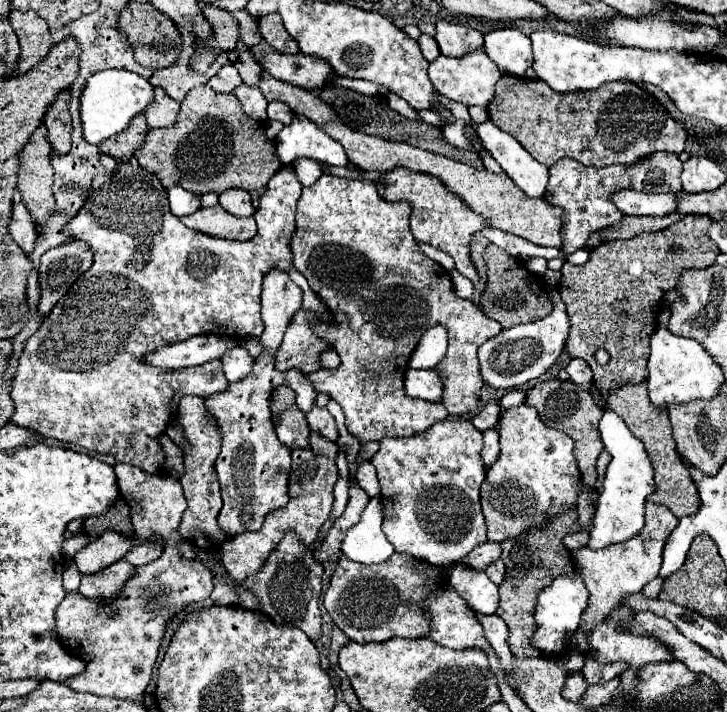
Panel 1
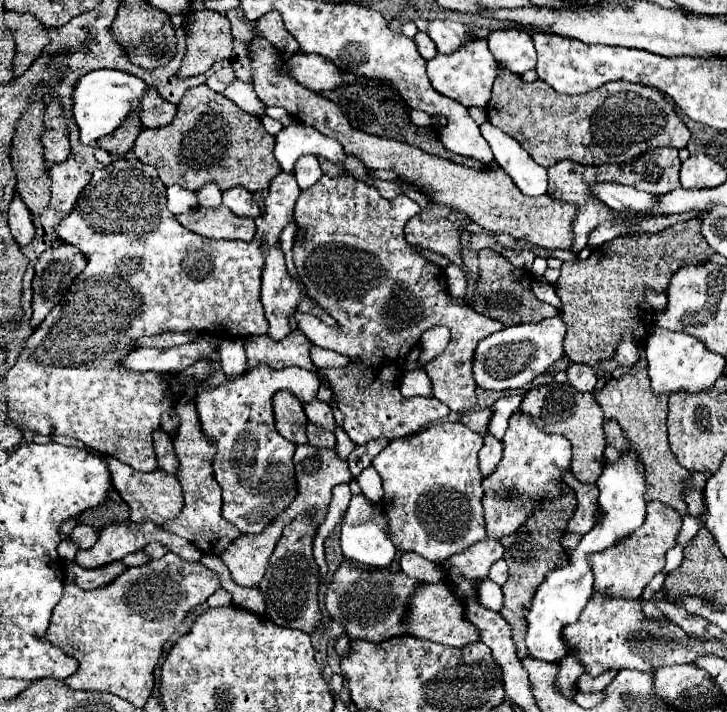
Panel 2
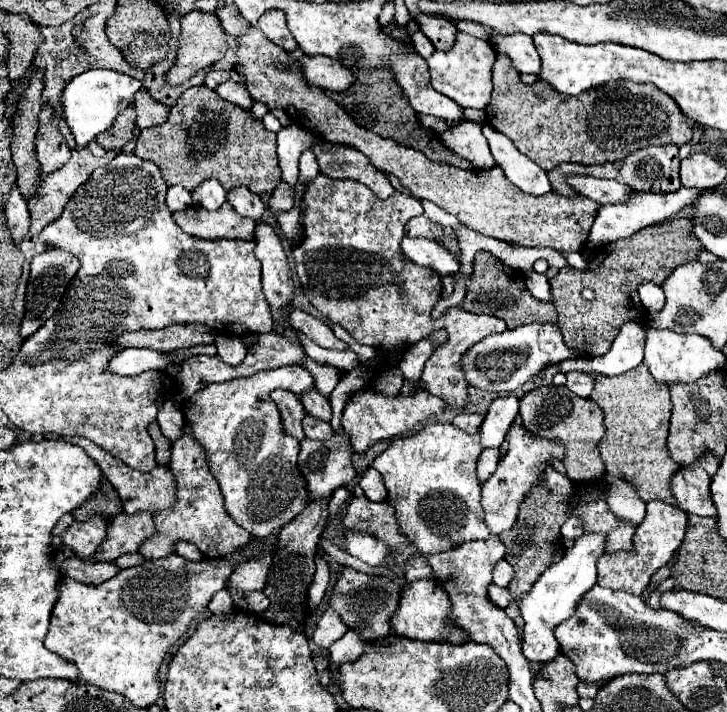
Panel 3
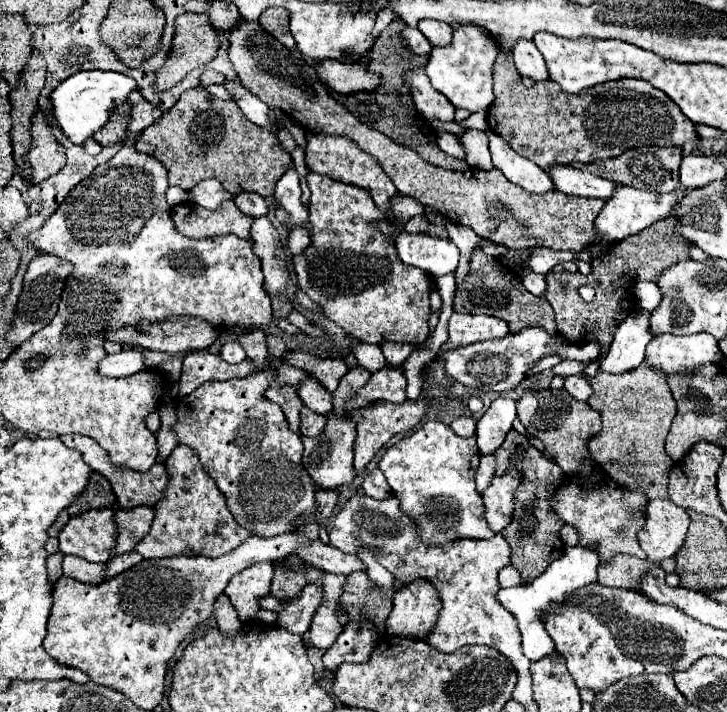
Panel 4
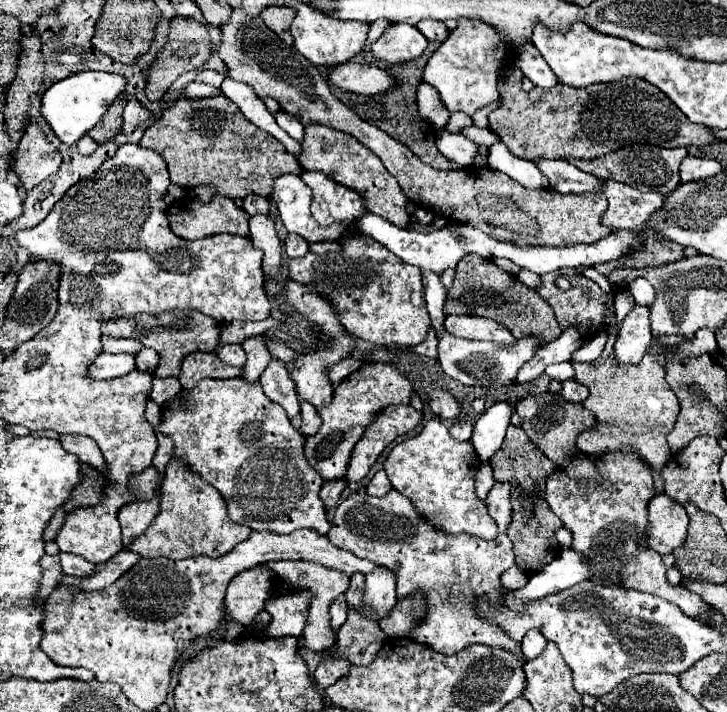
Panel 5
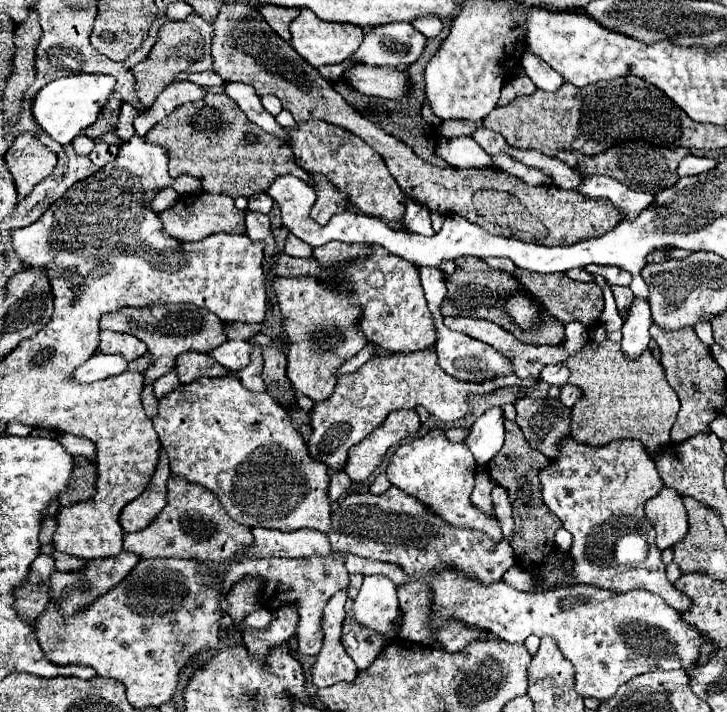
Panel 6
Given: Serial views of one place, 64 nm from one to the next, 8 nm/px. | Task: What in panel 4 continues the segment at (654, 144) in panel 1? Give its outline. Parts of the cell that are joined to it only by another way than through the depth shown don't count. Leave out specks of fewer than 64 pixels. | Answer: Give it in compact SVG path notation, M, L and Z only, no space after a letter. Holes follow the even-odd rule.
M508 48L500 50L494 64L494 94L496 100L488 112L490 130L500 134L514 152L534 160L544 170L550 164L616 158L634 146L684 146L686 142L698 140L694 122L650 82L622 78L578 94L564 92L556 82L526 88Z

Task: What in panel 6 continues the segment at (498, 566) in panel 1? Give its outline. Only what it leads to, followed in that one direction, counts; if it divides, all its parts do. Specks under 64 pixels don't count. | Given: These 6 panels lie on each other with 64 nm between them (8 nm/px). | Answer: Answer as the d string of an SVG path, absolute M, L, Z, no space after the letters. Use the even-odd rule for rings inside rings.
M514 566L512 570L508 570L504 574L504 580L516 590L534 590L536 588L536 578L530 576L528 572L524 572L520 566Z

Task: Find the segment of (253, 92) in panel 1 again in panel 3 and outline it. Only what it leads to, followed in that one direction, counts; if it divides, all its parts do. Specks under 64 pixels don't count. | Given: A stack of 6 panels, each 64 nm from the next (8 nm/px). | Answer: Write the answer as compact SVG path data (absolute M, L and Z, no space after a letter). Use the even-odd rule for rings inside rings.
M226 80L216 88L216 94L228 102L234 102L236 106L244 106L246 110L252 106L252 98L248 96L248 90L242 84L236 84L234 80Z

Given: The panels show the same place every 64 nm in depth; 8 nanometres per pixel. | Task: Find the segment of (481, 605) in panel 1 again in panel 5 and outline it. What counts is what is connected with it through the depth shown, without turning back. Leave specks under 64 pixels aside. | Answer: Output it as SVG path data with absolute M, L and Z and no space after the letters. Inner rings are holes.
M572 548L562 550L562 554L546 564L540 572L536 572L530 582L516 590L520 600L536 600L540 596L548 596L552 592L560 592L562 588L570 588L588 580L588 560L572 552ZM530 630L522 640L522 652L526 658L536 658L544 650L544 644L546 644L546 638L540 636L540 632Z

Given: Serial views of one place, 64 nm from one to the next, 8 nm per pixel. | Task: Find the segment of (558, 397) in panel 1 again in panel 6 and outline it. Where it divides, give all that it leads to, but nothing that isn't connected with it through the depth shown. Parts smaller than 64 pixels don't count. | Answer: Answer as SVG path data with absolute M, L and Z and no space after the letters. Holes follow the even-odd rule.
M520 398L516 404L516 424L524 432L524 438L534 450L540 450L546 458L556 458L556 444L564 438L570 436L570 410L566 410L560 400L550 400L550 398Z

